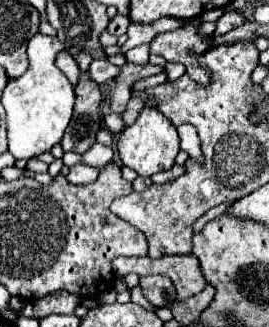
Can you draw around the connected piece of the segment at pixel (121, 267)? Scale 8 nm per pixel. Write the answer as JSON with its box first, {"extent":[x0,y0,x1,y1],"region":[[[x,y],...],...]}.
{"extent":[114,254,206,300],"region":[[[194,254],[184,256],[162,256],[162,258],[128,258],[118,256],[114,260],[114,274],[126,276],[126,274],[138,274],[138,276],[150,276],[150,274],[162,274],[172,280],[178,292],[178,300],[186,300],[194,296],[196,292],[202,292],[206,286],[206,278],[202,276],[198,258]]]}

